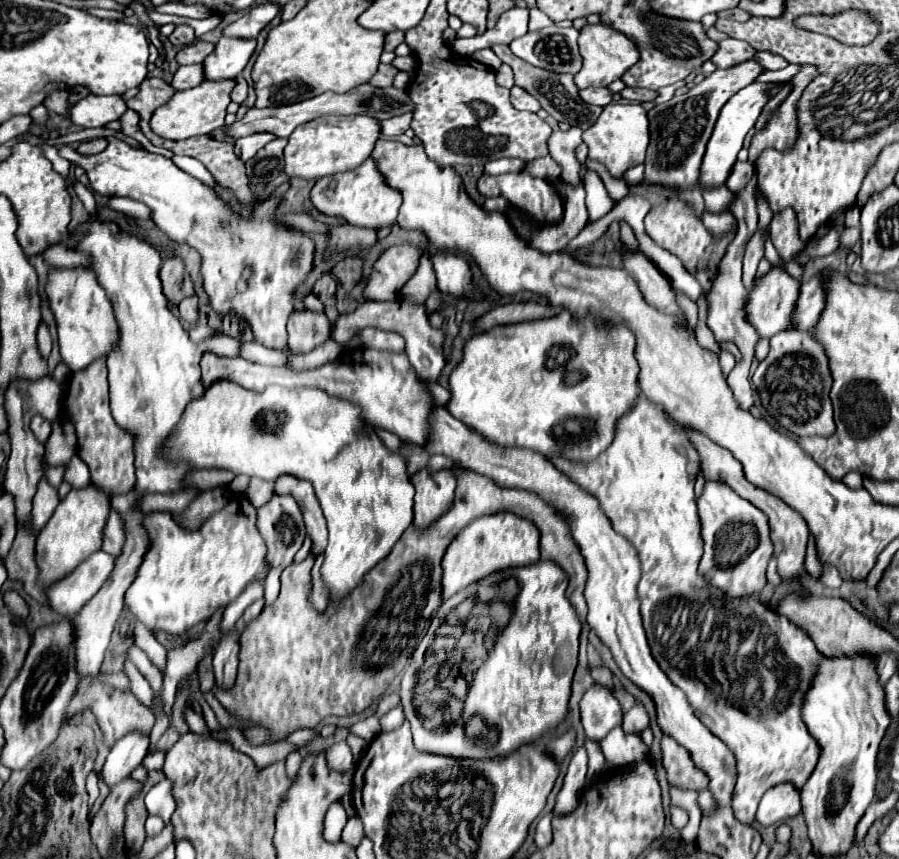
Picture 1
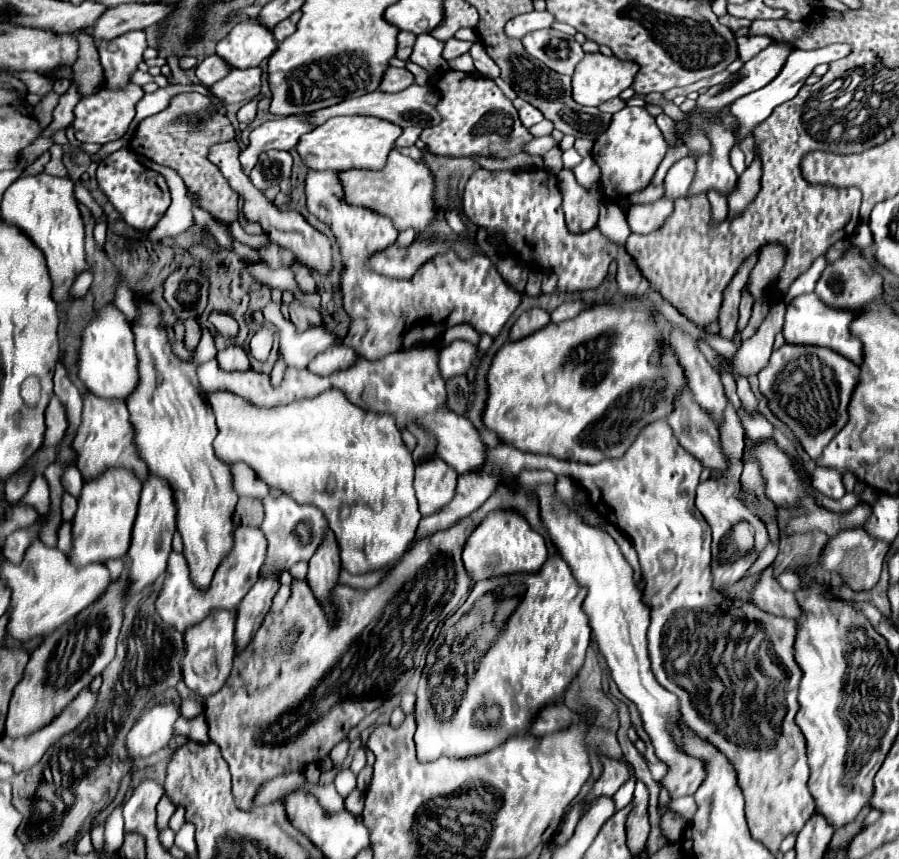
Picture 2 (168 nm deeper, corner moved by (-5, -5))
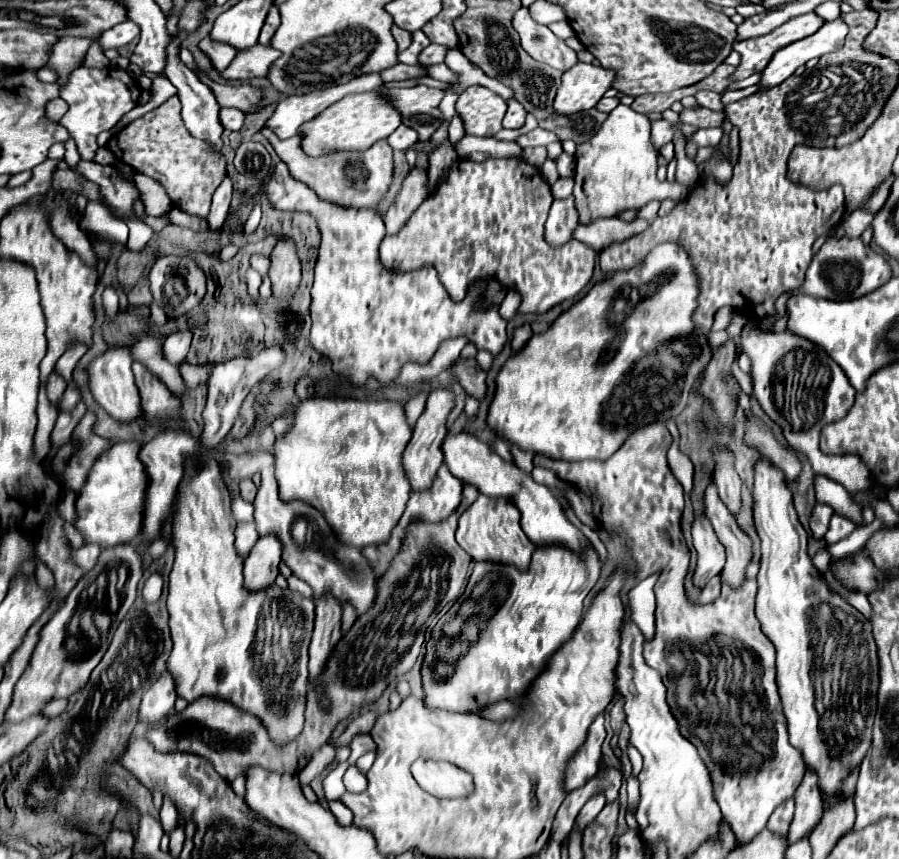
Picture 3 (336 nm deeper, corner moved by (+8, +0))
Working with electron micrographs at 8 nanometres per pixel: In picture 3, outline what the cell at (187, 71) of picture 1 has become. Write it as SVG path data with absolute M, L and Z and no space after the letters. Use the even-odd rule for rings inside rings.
M205 37L205 39L199 43L199 49L209 57L209 61L213 63L213 67L215 67L217 71L227 69L227 65L229 65L229 63L233 61L233 57L237 55L237 49L233 49L231 45L211 41L209 37Z

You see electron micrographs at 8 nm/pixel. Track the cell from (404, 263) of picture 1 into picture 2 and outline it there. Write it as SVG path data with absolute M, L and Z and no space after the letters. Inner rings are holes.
M308 170L304 194L308 212L328 224L338 242L342 254L338 290L344 310L350 316L344 346L356 350L360 358L376 360L392 352L408 352L420 344L434 344L444 330L456 324L470 324L476 332L498 338L504 324L522 302L522 294L508 286L502 276L498 276L494 264L482 254L462 262L450 252L448 256L432 258L408 280L382 282L382 276L368 268L368 258L396 242L398 230L392 226L392 220L358 206L348 206L342 200L344 194L336 174L328 170Z

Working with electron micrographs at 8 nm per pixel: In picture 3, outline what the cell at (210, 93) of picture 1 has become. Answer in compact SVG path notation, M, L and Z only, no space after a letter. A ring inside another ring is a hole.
M255 45L247 51L239 51L235 55L235 61L231 61L227 71L221 71L221 79L225 81L247 81L255 77L265 77L271 63L279 57L277 49L271 45Z

